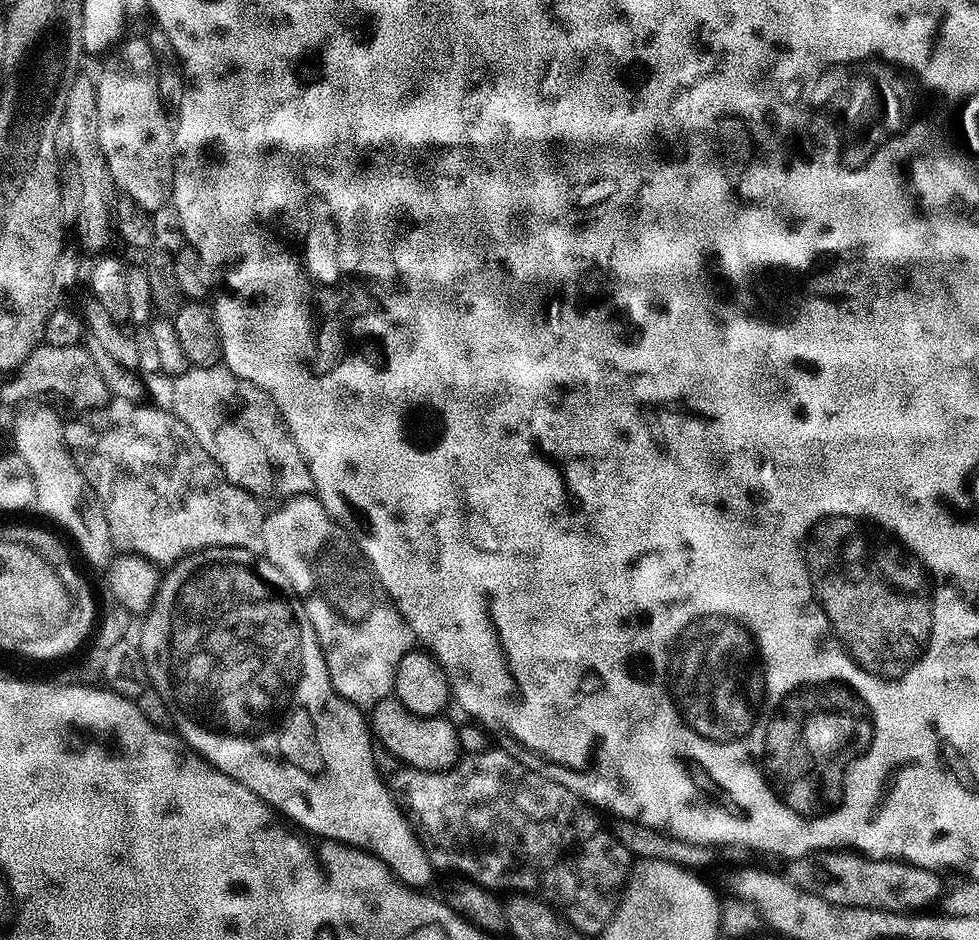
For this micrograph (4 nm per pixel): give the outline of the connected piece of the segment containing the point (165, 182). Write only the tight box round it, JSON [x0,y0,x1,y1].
[94,39,176,213]

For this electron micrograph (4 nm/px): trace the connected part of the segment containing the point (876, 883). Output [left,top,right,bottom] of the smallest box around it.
[786,850,942,912]

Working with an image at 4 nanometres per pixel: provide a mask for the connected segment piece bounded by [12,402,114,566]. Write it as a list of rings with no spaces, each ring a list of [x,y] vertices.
[[[39,402],[29,403],[12,420],[12,444],[15,455],[26,462],[26,466],[32,475],[34,490],[36,491],[35,507],[40,507],[44,516],[49,516],[51,522],[57,529],[63,530],[72,540],[76,540],[76,548],[92,564],[105,565],[114,554],[114,545],[110,538],[110,530],[106,518],[98,511],[98,505],[89,489],[84,475],[78,470],[67,444],[64,443],[65,421],[60,420],[61,413],[57,409]]]

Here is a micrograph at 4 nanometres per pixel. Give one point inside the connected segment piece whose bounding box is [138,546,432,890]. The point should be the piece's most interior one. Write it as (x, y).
(228, 646)

